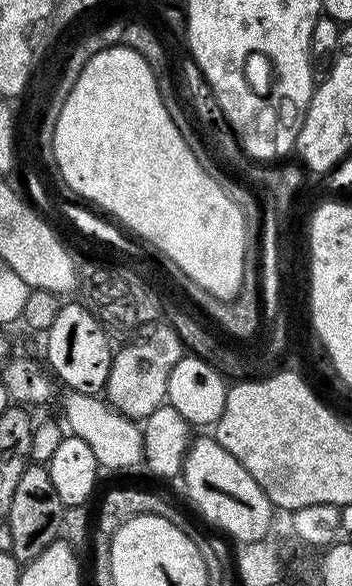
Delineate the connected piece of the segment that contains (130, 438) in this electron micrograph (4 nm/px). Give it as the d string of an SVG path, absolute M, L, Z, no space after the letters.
M72 390L64 393L61 404L65 407L64 423L69 423L68 431L74 436L83 438L87 446L95 453L98 465L105 468L133 468L142 463L145 447L143 446L144 431L138 421L125 416L118 408L114 408L108 399L100 395L92 396Z

